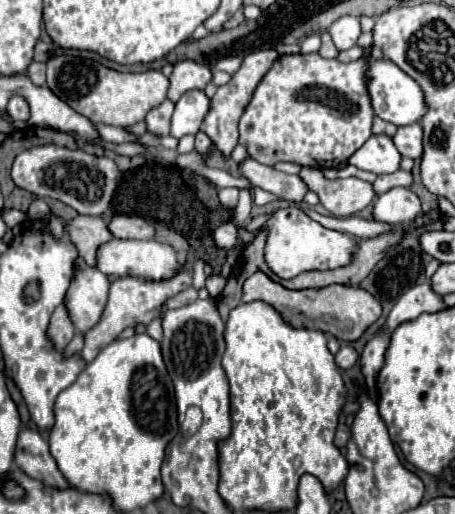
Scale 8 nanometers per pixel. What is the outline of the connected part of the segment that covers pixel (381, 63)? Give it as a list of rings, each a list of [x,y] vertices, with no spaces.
[[[370,58],[370,66],[368,66],[368,92],[372,98],[372,106],[378,118],[392,122],[396,126],[410,126],[414,122],[418,122],[424,114],[426,114],[426,98],[422,88],[418,86],[416,80],[412,80],[410,76],[406,76],[406,72],[402,72],[394,62],[390,60],[374,60]]]

